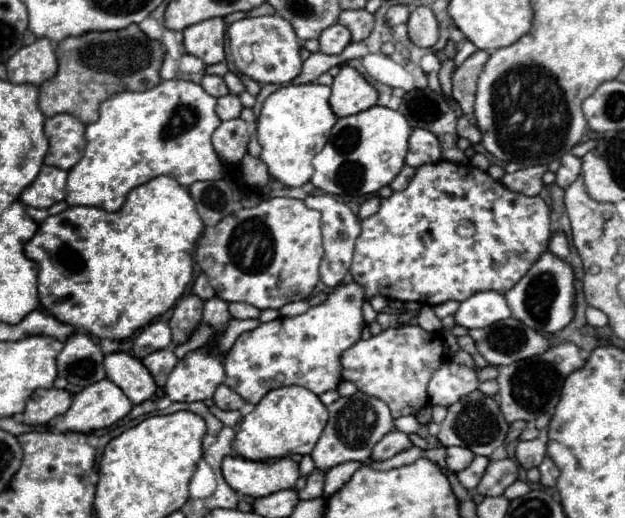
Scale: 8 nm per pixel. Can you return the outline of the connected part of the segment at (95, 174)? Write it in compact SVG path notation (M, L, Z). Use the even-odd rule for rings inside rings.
M165 80L145 92L121 92L107 98L99 106L99 120L87 126L87 148L83 158L69 170L65 202L69 206L97 206L107 212L117 212L131 188L157 176L171 176L183 186L191 186L197 180L223 178L223 164L211 146L211 134L221 124L215 106L217 98L209 96L201 84L187 80Z

